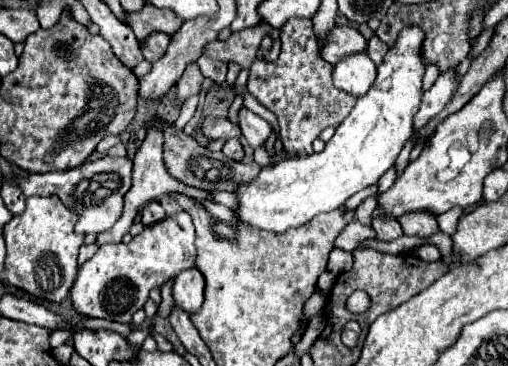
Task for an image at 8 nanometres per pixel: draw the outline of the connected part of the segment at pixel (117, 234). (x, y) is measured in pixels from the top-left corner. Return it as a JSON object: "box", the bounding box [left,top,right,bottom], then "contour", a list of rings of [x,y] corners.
{"box":[97,128,213,246],"contour":[[[149,128],[147,130],[147,136],[145,136],[145,140],[143,140],[143,144],[141,144],[141,148],[137,150],[137,154],[135,154],[135,158],[133,158],[133,184],[131,184],[131,188],[129,188],[129,192],[125,194],[125,202],[123,202],[123,212],[121,212],[121,218],[113,224],[113,228],[111,230],[107,230],[105,234],[99,234],[97,236],[97,246],[101,246],[101,244],[115,244],[115,242],[121,242],[121,238],[129,232],[129,228],[131,228],[131,224],[133,224],[133,220],[135,220],[135,216],[137,216],[137,212],[139,212],[139,208],[141,206],[145,206],[151,198],[157,198],[157,196],[161,196],[161,194],[173,194],[173,192],[181,192],[181,194],[185,194],[189,197],[203,199],[203,200],[213,200],[213,198],[201,198],[201,189],[187,186],[187,184],[183,184],[183,182],[179,182],[177,178],[173,178],[169,172],[167,172],[167,168],[165,168],[165,164],[163,164],[163,150],[161,150],[161,146],[163,146],[163,136],[161,136],[161,128]]]}

